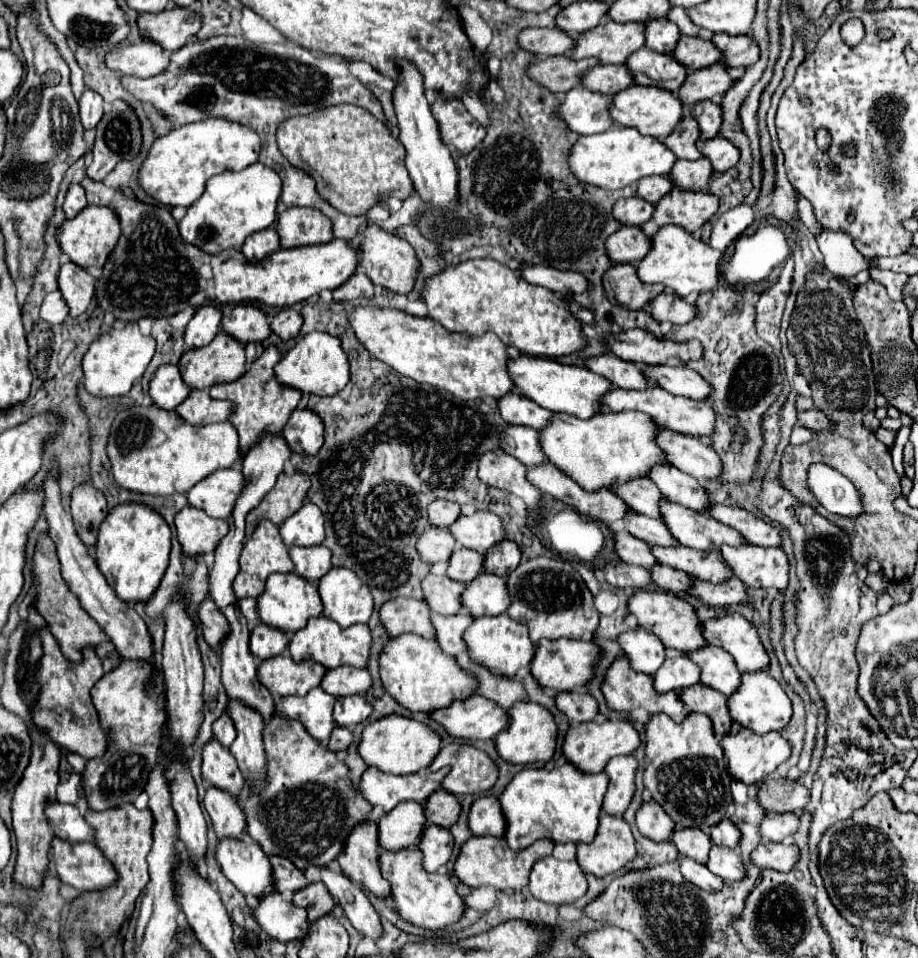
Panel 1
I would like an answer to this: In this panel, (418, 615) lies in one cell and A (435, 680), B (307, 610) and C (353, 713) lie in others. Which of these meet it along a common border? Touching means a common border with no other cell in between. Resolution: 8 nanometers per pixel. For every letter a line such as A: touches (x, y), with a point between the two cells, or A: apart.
A: touches (415, 634)
B: apart
C: apart

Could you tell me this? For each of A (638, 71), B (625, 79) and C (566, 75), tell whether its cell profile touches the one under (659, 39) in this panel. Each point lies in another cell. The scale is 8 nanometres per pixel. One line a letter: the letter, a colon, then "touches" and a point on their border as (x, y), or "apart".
A: touches (657, 51)
B: apart
C: apart

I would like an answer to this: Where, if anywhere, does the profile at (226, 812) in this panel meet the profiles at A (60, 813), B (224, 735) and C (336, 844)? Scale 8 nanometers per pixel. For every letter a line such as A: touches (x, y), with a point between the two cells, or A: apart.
A: apart
B: apart
C: touches (245, 816)

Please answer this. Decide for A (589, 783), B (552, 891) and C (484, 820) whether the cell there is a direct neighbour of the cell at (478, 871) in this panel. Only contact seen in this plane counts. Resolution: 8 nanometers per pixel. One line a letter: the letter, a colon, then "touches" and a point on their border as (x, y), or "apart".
A: touches (529, 845)
B: touches (533, 865)
C: touches (487, 836)

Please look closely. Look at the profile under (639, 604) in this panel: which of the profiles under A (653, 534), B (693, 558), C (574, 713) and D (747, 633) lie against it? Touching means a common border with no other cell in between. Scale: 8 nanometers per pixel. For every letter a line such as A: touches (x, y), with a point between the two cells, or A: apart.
A: apart
B: apart
C: apart
D: touches (703, 633)

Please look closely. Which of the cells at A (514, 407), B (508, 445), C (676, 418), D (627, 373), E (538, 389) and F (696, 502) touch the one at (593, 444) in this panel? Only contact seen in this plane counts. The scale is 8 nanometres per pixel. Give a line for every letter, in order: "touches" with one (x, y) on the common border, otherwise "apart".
A: touches (547, 423)
B: touches (541, 448)
C: touches (639, 412)
D: apart
E: touches (576, 416)
F: touches (656, 465)

